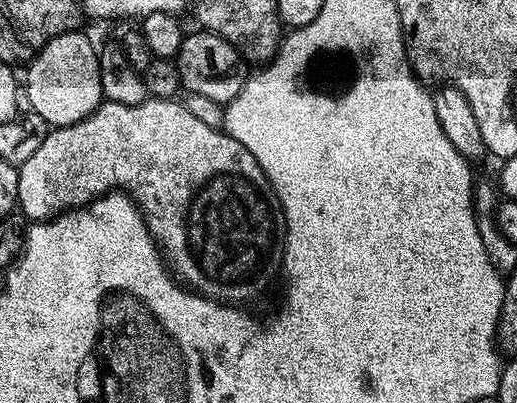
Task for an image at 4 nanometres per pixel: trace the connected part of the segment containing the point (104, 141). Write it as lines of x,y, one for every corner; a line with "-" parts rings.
148,99
142,101
140,105
126,105
125,103
113,103
104,100
87,118
83,118
69,126
52,128
47,132
45,143
41,143
41,147
37,147
36,153
29,155
29,159
25,159
25,163
18,166
18,171
18,208
21,213
23,209
24,215
22,214
22,216
31,223
50,221
60,214
70,213
72,209
84,208
90,205
92,201
98,200
99,197
106,197
108,193
116,191
126,193
139,206
139,214
143,216
147,230
150,231
156,246
161,250
170,272
188,290
208,297
213,301
220,303
251,301
254,297
261,296
270,287
271,280
275,276
280,276
283,263
283,242
285,240
283,207
280,198
278,196
275,198
276,190
267,182
263,166
257,163
255,156
244,145
237,143
237,139
233,139
223,129
205,127
205,123
201,123
201,119
193,119
193,115
189,115
186,104
180,103
178,100
157,101

